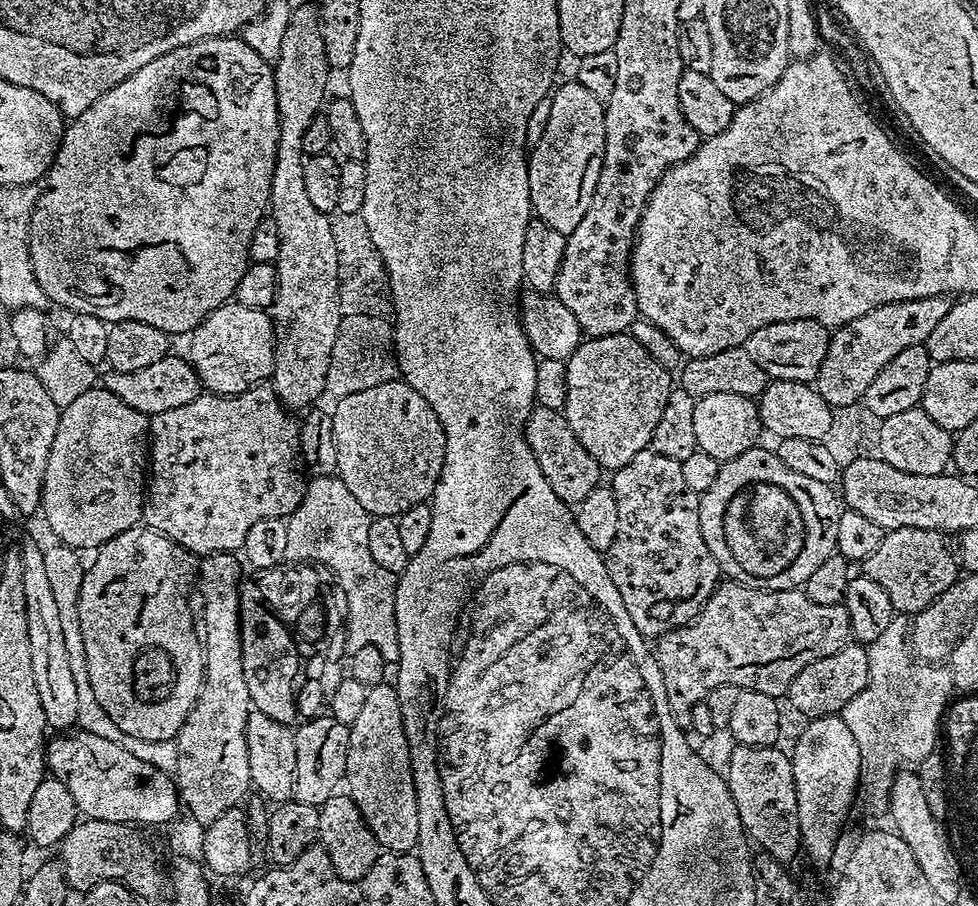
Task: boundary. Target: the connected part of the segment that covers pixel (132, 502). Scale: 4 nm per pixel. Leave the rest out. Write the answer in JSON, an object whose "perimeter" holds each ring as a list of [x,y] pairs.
{"perimeter":[[[103,386],[94,387],[86,394],[81,394],[74,402],[70,402],[70,406],[62,409],[60,425],[57,434],[54,436],[53,446],[50,447],[49,461],[46,462],[42,503],[43,511],[48,511],[48,528],[56,535],[53,537],[59,543],[66,544],[68,547],[77,550],[85,550],[84,548],[95,550],[106,542],[110,542],[110,538],[122,534],[122,530],[130,530],[141,523],[144,514],[144,497],[146,495],[146,441],[149,436],[149,417],[144,416],[130,406],[126,406],[126,402],[122,402],[122,398],[114,398],[114,394]]]}

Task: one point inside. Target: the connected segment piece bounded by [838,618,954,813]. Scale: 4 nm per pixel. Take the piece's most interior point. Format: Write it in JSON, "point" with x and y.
{"point":[897,719]}

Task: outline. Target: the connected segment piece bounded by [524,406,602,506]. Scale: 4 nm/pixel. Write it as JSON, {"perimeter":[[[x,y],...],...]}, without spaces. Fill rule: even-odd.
{"perimeter":[[[535,407],[524,427],[524,440],[534,450],[534,458],[538,458],[538,466],[542,466],[542,474],[546,474],[546,482],[562,498],[562,502],[575,506],[590,494],[590,490],[601,487],[602,469],[600,463],[590,458],[590,450],[578,442],[574,430],[570,430],[570,422],[561,410]]]}

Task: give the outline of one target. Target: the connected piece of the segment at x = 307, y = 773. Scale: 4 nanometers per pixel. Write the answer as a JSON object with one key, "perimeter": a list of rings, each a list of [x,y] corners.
{"perimeter":[[[321,714],[295,729],[298,766],[294,770],[292,799],[303,804],[321,805],[337,795],[346,770],[349,725],[338,722],[331,714]]]}

